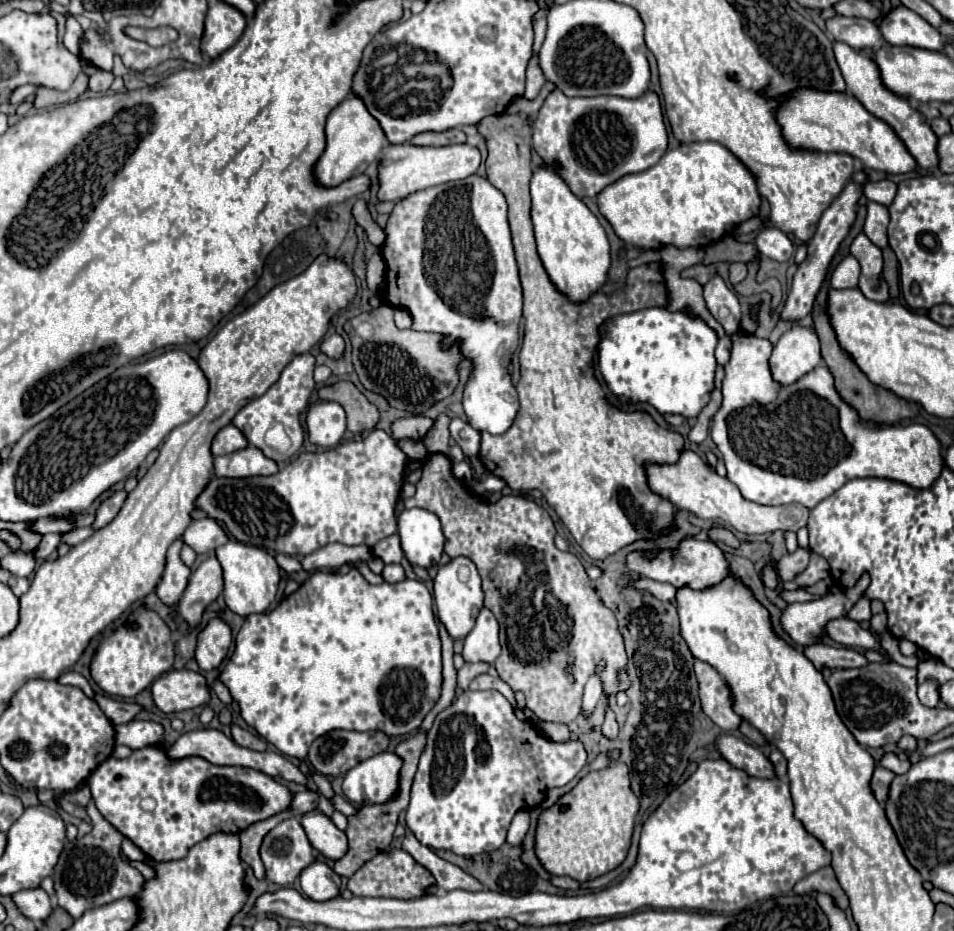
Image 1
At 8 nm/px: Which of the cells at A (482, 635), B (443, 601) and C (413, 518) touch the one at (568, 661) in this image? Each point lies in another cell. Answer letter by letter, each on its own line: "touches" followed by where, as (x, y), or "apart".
A: touches (499, 631)
B: touches (478, 573)
C: touches (438, 519)

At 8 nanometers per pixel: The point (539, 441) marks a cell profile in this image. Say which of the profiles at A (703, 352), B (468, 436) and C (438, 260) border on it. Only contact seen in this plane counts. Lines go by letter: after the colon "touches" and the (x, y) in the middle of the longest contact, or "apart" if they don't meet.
A: touches (616, 314)
B: touches (480, 444)
C: touches (511, 242)

